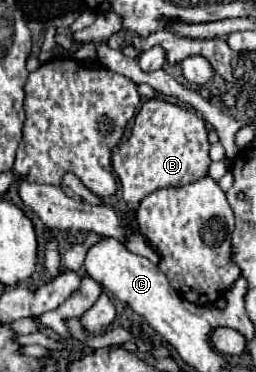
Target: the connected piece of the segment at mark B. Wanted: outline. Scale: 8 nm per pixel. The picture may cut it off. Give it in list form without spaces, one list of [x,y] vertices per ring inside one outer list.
[[[154,98],[146,100],[134,118],[134,126],[132,126],[130,136],[126,138],[126,142],[122,142],[118,146],[118,150],[112,156],[114,172],[116,172],[120,186],[122,186],[122,198],[126,200],[128,208],[136,210],[140,200],[158,188],[184,186],[184,184],[196,182],[198,178],[204,178],[208,174],[208,166],[212,164],[208,152],[210,152],[208,128],[206,128],[206,122],[196,112],[182,108],[178,104],[168,104],[164,100],[154,100]]]

